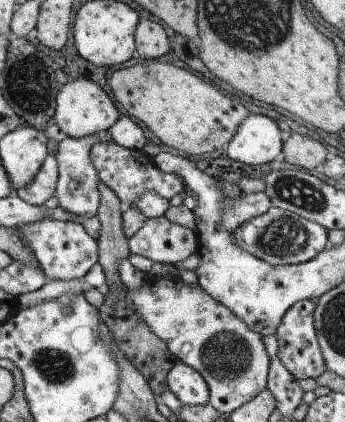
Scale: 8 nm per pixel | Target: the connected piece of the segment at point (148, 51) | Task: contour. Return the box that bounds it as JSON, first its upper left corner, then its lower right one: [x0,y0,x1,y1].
[138,20,168,60]

